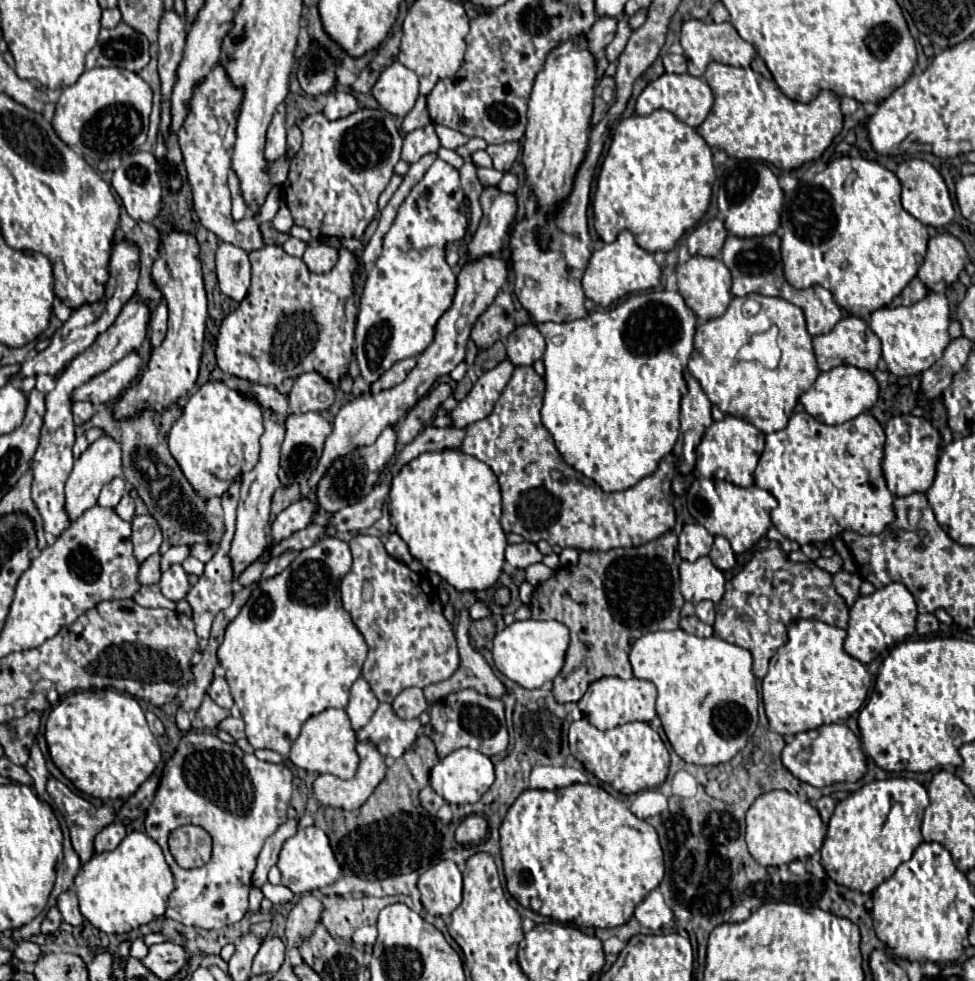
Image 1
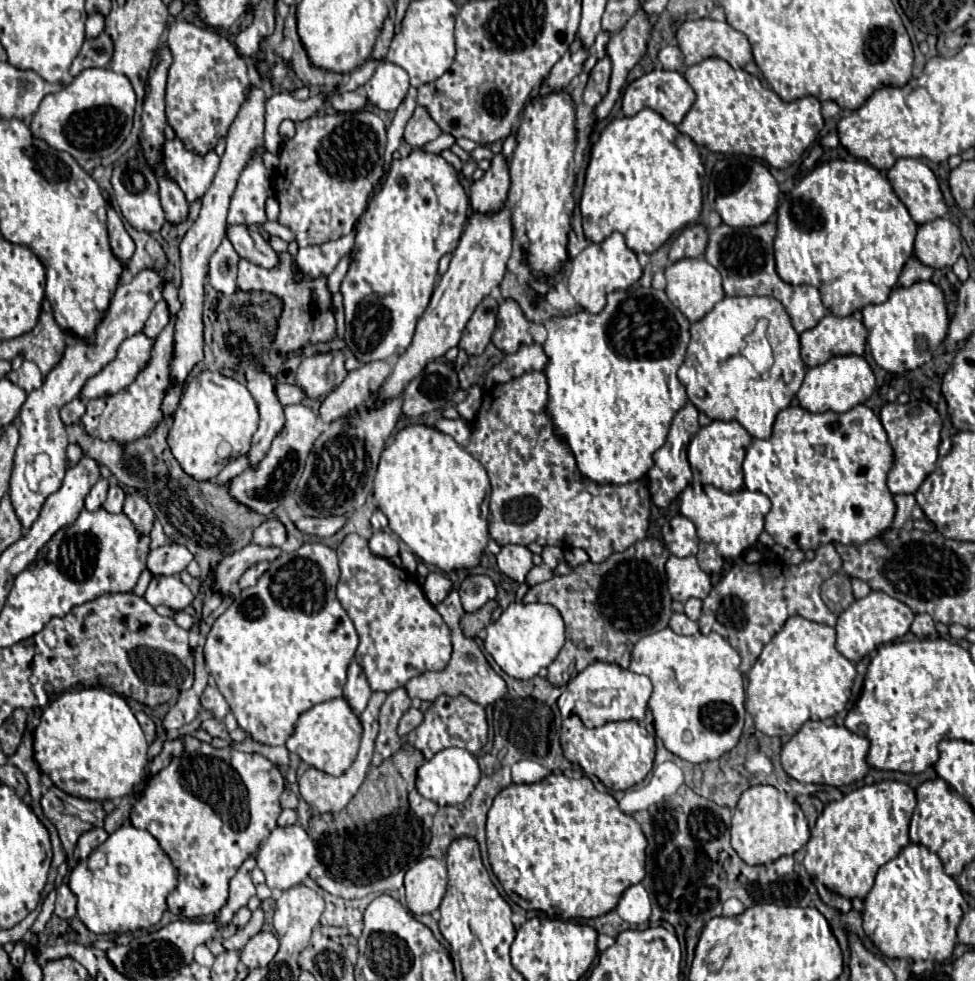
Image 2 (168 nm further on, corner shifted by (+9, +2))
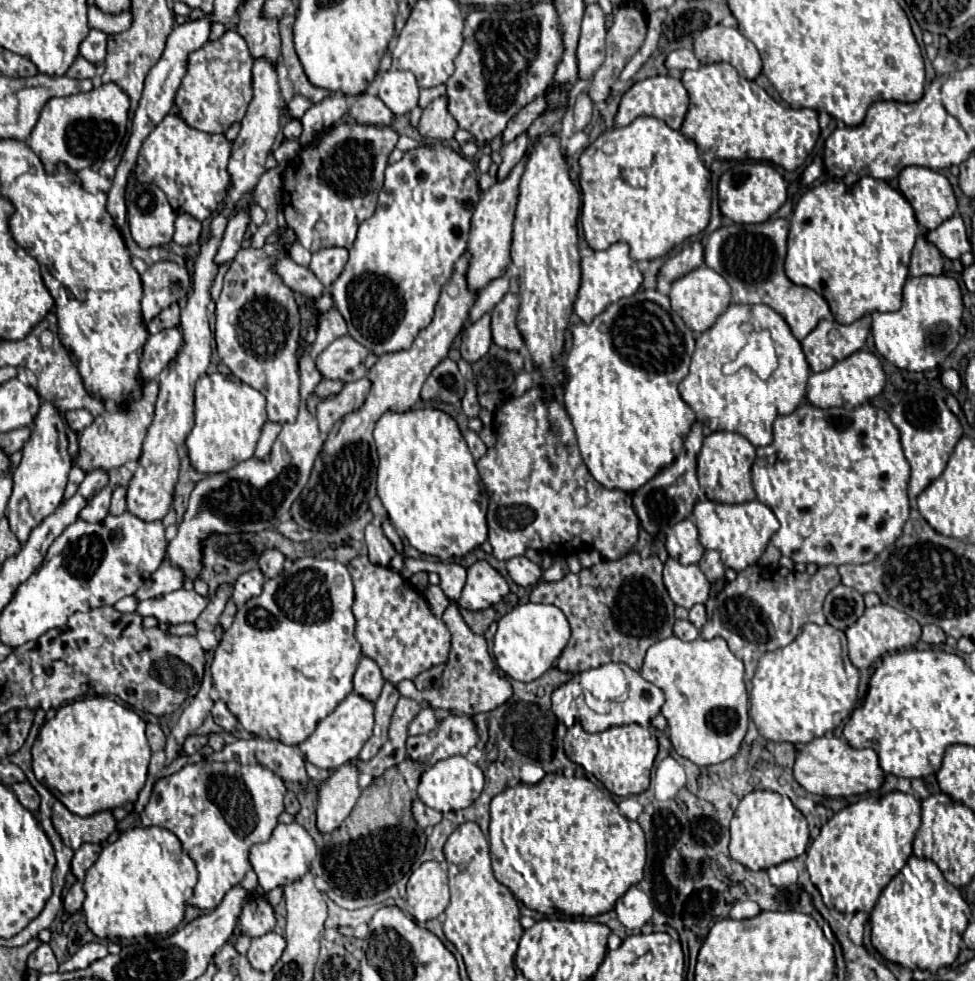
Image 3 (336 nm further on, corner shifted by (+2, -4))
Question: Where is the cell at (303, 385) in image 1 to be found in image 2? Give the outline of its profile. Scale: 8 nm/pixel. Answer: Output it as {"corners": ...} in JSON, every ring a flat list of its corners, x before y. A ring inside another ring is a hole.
{"corners":[[330,350,304,358,296,374,296,384,302,386,310,398,324,396,346,378,348,370,344,368,344,362,346,350]]}

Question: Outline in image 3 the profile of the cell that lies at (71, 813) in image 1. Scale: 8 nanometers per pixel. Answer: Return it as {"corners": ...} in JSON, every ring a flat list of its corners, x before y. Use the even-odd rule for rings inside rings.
{"corners":[[55,802,53,826,61,834,63,844,77,850,83,842,105,842,115,832,115,818,111,812,97,812,83,818,69,812,61,802]]}

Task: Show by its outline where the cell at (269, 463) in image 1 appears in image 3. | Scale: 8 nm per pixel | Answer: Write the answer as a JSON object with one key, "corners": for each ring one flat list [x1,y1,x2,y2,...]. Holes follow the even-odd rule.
{"corners":[[287,230,287,236,281,238,275,244,265,244,261,250,239,250,229,272,225,274,225,284,223,292,217,300,215,308,215,342,217,342,217,354,221,356,223,364,231,368,231,372,249,384,251,388,259,390,267,398,267,414,271,422,293,422,297,418,297,408,299,408,299,366,297,366,297,344,299,344,299,310,293,300,293,292,283,284,283,280,273,274,271,262,285,252,279,250,281,242,295,242,293,230]]}

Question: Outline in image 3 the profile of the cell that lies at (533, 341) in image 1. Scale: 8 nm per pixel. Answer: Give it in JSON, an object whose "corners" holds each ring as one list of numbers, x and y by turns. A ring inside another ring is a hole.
{"corners":[[505,294,503,300,491,312,491,328,493,328,493,342,505,350,521,350,525,340,517,328,517,314,519,314,519,298,515,294]]}

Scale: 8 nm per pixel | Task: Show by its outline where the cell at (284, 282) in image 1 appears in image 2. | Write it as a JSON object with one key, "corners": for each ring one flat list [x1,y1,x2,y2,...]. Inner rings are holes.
{"corners":[[288,252,280,254,280,264,278,268,272,268,272,270,258,268,256,264,250,264,248,260,240,260,240,268,238,268,240,290,268,290,276,294,278,298,282,298,284,302,284,312,278,320,278,332,274,340,276,352,294,352,306,346,308,342,324,342,336,336,334,314,332,314,332,294,326,288,326,278,310,280,308,276,304,276,300,284,296,284,292,278,294,278,294,272,290,268]]}

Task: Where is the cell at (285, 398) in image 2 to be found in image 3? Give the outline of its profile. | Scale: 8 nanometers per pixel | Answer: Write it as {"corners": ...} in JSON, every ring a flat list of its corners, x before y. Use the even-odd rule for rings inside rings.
{"corners":[[321,380,321,382,315,386,313,394,315,394,315,396,319,396,319,398,327,398,327,396,331,396,331,394,341,392,341,388,343,388,343,382,335,382,335,380]]}

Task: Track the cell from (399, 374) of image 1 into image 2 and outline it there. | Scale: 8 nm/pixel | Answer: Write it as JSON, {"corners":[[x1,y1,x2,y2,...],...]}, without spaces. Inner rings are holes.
{"corners":[[384,360,368,362,362,368,348,372,344,382,336,390,332,390,320,404,322,422,332,422,348,410,356,410,358,406,362,406,390,376,390,372,392,368]]}

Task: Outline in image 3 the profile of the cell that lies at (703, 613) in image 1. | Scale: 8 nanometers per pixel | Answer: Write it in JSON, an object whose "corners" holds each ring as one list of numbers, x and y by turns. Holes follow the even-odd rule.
{"corners":[[695,604,691,610,689,610,689,620,697,626,697,628,703,628,705,624,705,606,703,604]]}

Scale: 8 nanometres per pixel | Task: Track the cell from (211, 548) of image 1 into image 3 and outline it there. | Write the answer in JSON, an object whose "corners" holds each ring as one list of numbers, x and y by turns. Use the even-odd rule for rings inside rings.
{"corners":[[169,558,163,560,163,564,151,574,151,578,135,592,135,596,139,600,147,600,147,598,157,598,163,596,167,592,179,590,185,582,185,572,179,566,173,566,169,562]]}

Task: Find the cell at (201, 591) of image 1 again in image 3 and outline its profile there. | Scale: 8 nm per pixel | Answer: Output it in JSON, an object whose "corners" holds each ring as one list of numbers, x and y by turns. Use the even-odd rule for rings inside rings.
{"corners":[[267,422,265,428,263,428,263,434,257,442,257,450,255,450,255,458,265,458,273,446,273,442,277,440,277,434,279,434,281,426,275,424,275,422]]}

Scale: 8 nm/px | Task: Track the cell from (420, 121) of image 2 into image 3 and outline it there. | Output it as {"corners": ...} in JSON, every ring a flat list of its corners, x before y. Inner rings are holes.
{"corners":[[439,96,435,98,421,116,421,122,417,126,419,134,425,140,431,142,449,142,457,130,457,122,453,120,453,116,447,110,447,98]]}

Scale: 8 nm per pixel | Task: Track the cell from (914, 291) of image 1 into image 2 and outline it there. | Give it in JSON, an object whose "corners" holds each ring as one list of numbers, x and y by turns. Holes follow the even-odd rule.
{"corners":[[912,254,912,256,908,258,908,262,904,264,904,270,902,270,900,278,898,278,898,286,910,286,910,284,914,284,914,282,918,282,918,280,930,280,932,272,934,272,934,268,922,264,922,262]]}

